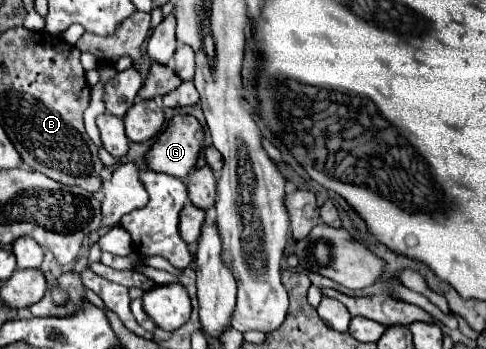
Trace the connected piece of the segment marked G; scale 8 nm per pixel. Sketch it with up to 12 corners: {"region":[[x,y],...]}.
{"region":[[176,114],[146,154],[154,172],[194,170],[202,124]]}

